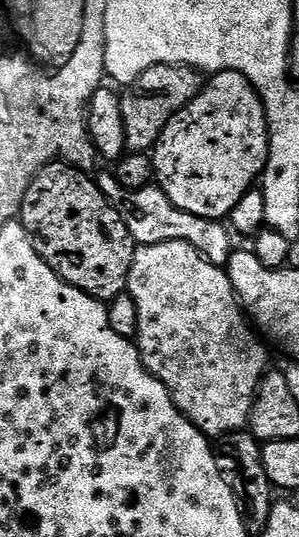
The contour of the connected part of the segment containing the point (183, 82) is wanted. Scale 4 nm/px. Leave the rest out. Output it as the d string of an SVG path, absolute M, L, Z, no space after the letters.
M160 64L147 70L129 93L121 96L121 113L125 122L125 139L130 145L149 150L156 145L169 119L201 93L203 76L196 68L176 64Z

